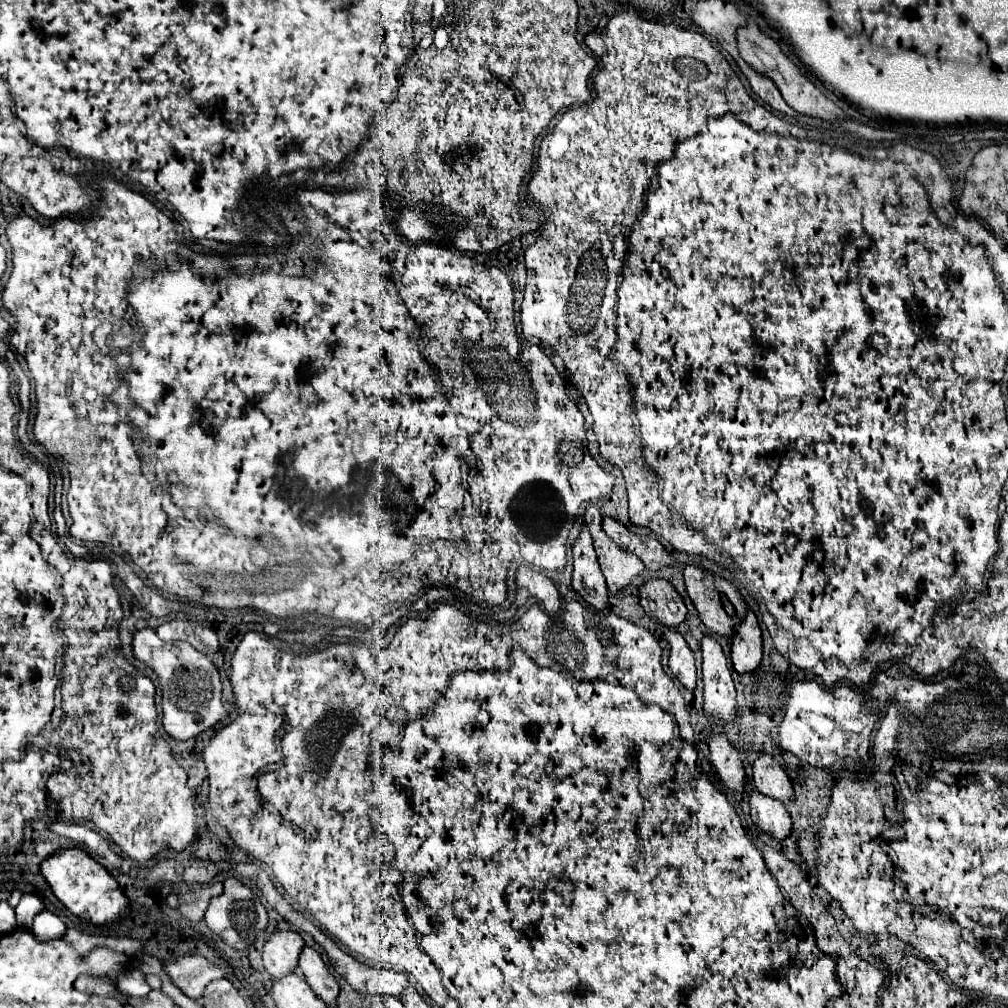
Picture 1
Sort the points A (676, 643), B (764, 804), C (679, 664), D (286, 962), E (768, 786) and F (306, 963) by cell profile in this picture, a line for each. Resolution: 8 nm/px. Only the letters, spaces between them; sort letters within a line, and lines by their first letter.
A C
B
D
E
F

